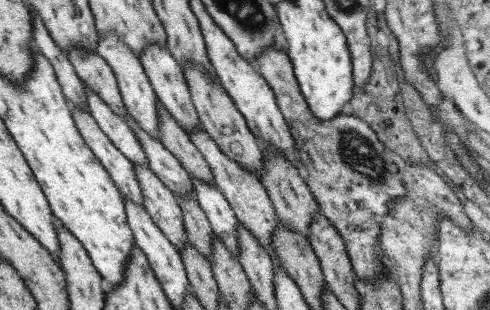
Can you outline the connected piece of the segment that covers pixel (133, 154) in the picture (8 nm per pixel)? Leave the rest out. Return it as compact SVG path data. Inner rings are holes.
M83 85L83 92L88 104L88 112L92 119L98 124L102 133L112 142L112 145L126 156L134 166L146 166L147 161L134 135L134 132L126 125L126 122L116 114L112 113L106 103L100 101L100 97L88 86Z

